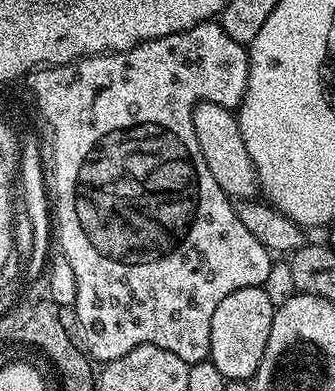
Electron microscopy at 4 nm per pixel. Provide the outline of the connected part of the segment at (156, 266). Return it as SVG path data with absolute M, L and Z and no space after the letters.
M207 21L197 23L187 31L141 43L127 51L83 57L60 67L35 70L29 76L39 90L40 106L46 107L50 133L56 137L54 156L48 168L49 175L54 178L56 192L52 198L52 227L56 232L57 250L68 257L72 273L76 273L76 301L72 314L82 326L80 343L91 360L105 365L116 361L116 357L124 357L124 353L132 353L132 349L145 343L168 349L168 353L176 353L183 365L209 359L212 313L216 313L216 305L220 305L228 293L236 293L236 289L261 287L267 282L265 279L270 275L271 252L260 245L260 241L256 241L248 229L244 229L244 221L236 217L231 197L224 193L224 189L220 189L220 185L216 185L216 177L212 177L208 161L204 161L204 153L200 153L200 141L196 141L194 128L195 103L219 103L221 107L237 108L246 92L249 68L249 50L243 44L232 41L232 37L224 33L221 22Z

